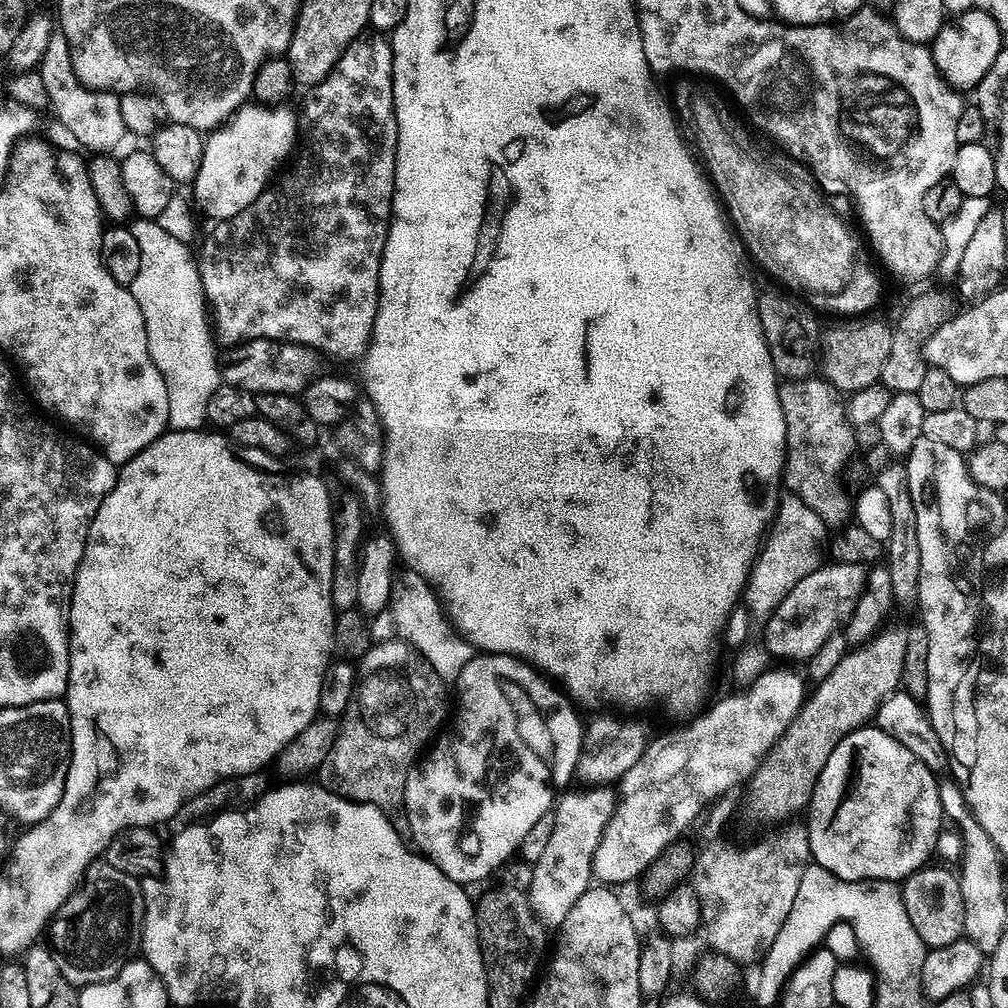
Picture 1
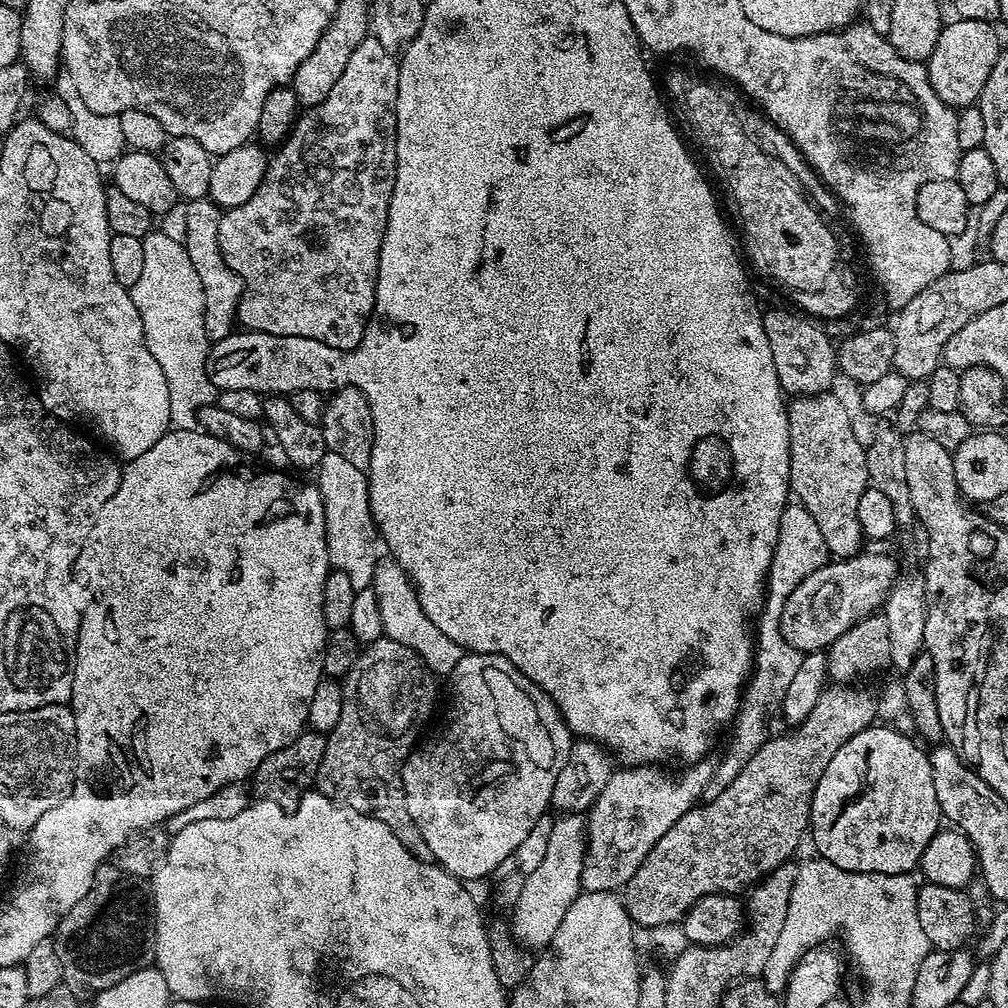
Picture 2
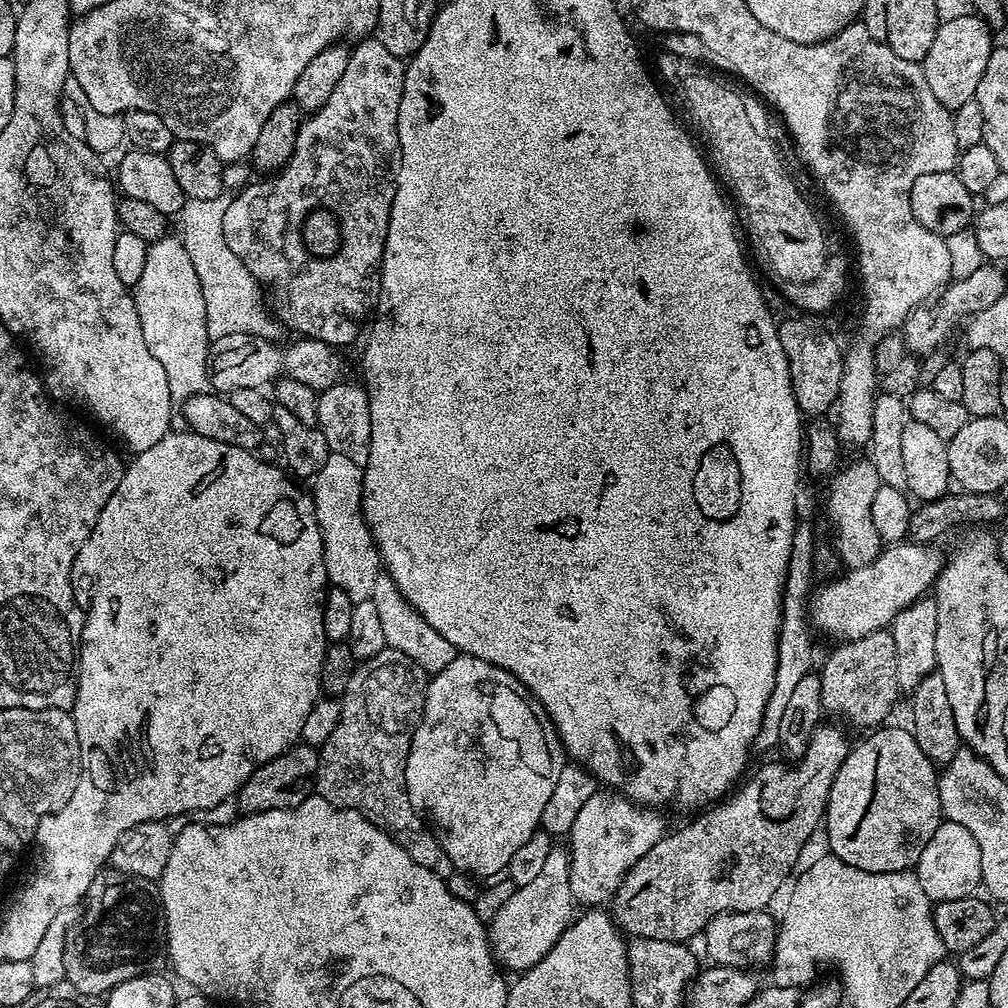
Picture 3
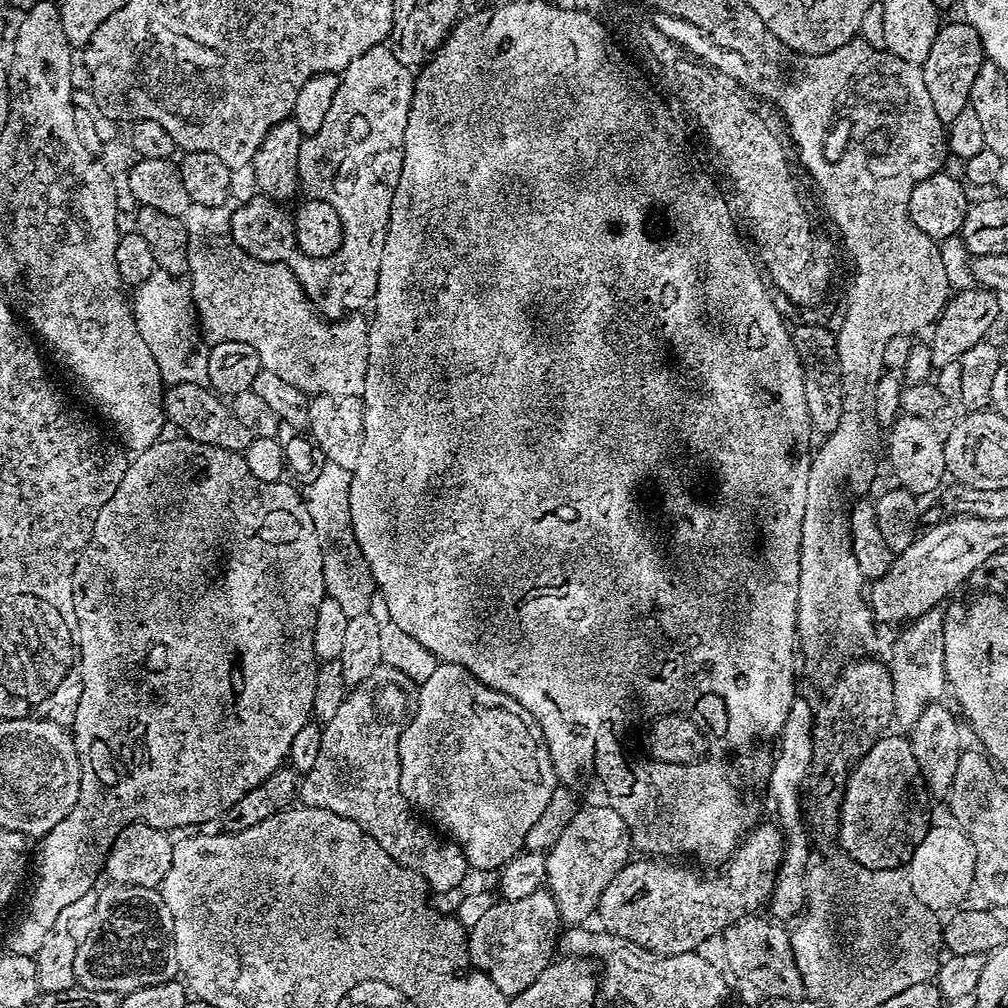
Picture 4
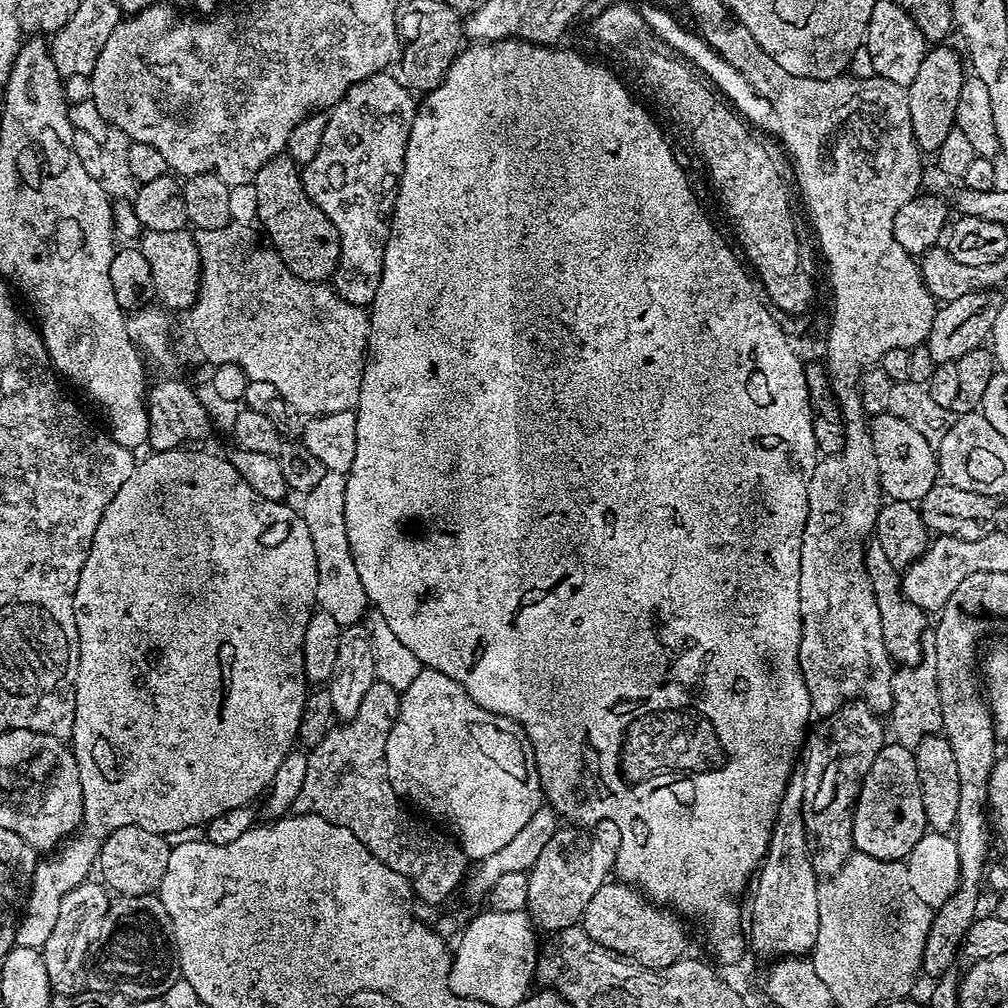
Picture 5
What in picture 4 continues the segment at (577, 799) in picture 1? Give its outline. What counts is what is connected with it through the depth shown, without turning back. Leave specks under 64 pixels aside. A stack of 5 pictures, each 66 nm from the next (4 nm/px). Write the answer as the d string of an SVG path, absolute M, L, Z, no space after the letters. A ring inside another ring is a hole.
M547 890L526 894L526 898L517 900L501 899L499 903L489 903L486 914L482 914L482 918L478 918L476 925L467 933L468 958L475 971L487 976L498 990L502 990L504 996L511 998L526 990L526 986L530 986L530 982L534 982L534 978L538 978L538 974L542 974L542 970L553 963L552 951L557 951L558 929L562 921L556 903Z

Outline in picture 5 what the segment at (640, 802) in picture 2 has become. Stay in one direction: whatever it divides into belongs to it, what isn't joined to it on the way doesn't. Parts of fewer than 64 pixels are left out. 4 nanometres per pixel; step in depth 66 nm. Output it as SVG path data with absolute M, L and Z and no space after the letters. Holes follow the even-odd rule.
M607 818L598 821L588 836L575 848L560 834L546 842L538 860L528 873L528 903L526 911L545 933L561 932L580 923L580 916L586 910L586 902L609 879L616 861L616 850L620 844L618 826Z

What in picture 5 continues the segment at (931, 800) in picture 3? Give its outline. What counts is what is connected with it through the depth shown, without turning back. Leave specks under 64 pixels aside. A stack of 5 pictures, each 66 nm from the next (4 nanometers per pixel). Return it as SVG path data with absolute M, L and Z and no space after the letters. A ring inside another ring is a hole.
M904 742L885 743L866 774L852 812L852 843L861 852L881 858L907 858L912 847L929 831L922 800L915 751Z

